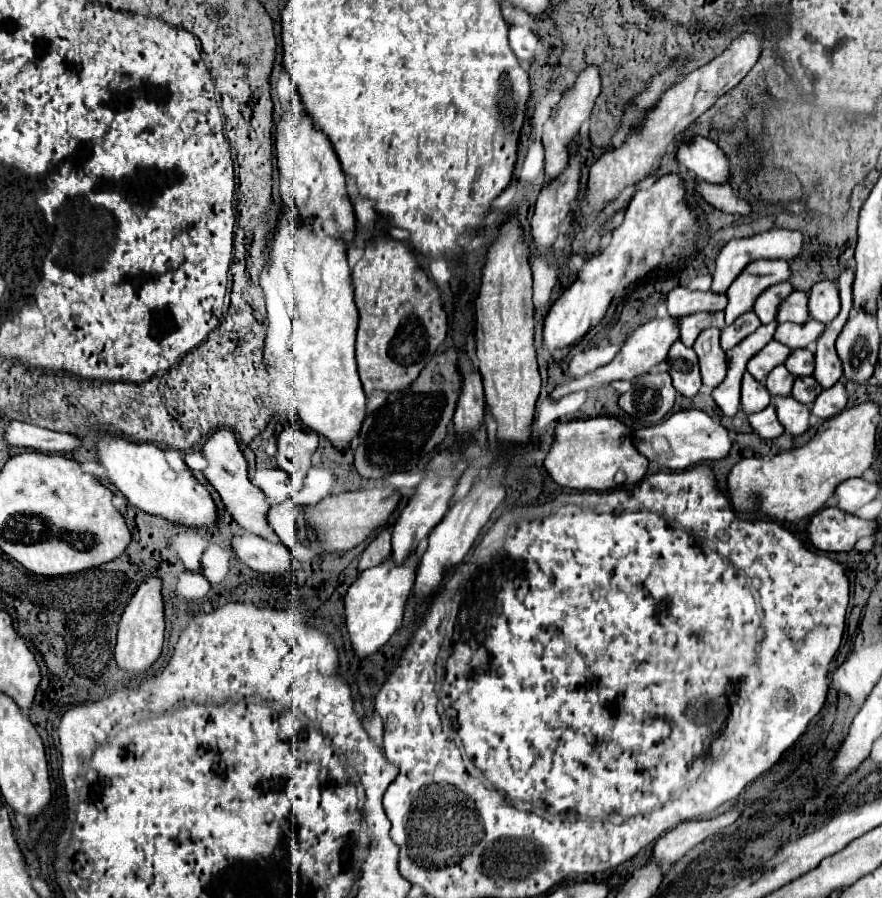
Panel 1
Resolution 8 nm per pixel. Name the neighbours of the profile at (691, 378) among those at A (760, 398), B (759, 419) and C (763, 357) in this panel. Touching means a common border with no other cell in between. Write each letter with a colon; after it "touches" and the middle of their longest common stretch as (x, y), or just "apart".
A: apart
B: apart
C: apart

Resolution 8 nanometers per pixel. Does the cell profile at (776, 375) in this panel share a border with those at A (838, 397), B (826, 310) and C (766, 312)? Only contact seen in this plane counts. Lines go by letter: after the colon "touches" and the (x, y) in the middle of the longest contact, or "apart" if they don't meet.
A: apart
B: apart
C: apart

